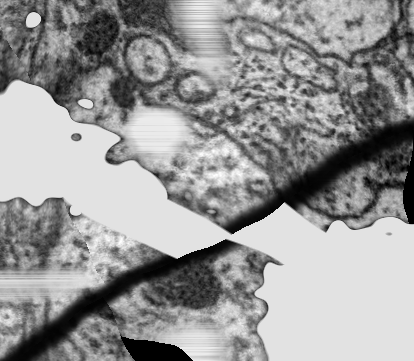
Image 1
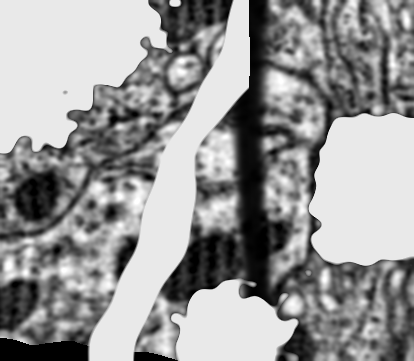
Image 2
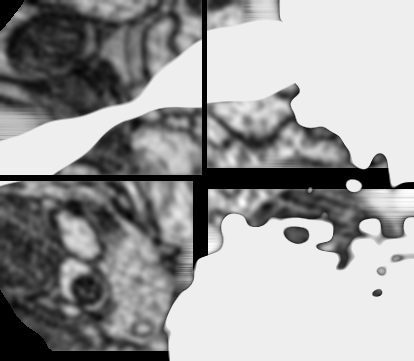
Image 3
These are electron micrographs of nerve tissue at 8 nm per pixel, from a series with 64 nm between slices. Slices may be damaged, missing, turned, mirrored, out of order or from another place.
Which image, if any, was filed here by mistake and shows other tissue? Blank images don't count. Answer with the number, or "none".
3

